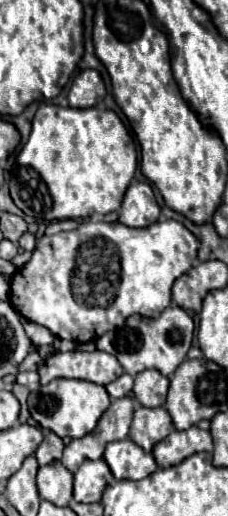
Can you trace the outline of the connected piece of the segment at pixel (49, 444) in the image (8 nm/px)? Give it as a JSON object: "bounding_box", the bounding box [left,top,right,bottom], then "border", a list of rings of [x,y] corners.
{"bounding_box":[35,433,63,465],"border":[[[47,433],[43,437],[43,443],[39,445],[39,449],[35,451],[35,457],[39,461],[39,465],[47,465],[51,461],[57,461],[61,459],[61,453],[63,453],[63,441],[55,435],[55,433]]]}

